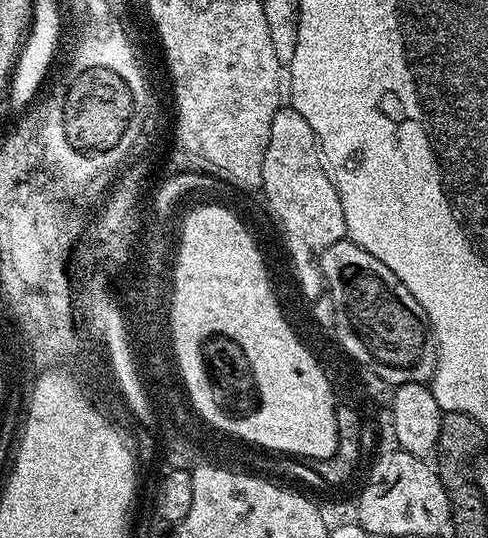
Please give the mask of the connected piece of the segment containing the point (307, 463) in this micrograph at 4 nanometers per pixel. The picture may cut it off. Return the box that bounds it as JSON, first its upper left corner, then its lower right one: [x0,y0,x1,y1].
[290,325,393,505]

